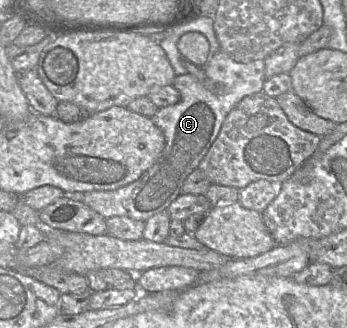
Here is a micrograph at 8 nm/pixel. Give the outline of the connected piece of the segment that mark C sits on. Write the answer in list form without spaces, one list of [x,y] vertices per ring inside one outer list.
[[[219,50],[203,67],[207,76],[204,81],[200,82],[189,73],[176,76],[172,85],[179,91],[180,101],[159,108],[151,118],[165,137],[164,149],[154,165],[136,181],[116,190],[78,192],[84,196],[83,202],[106,220],[126,216],[146,222],[166,210],[181,194],[186,178],[198,168],[210,150],[231,110],[245,97],[263,90],[264,59],[240,63]]]

